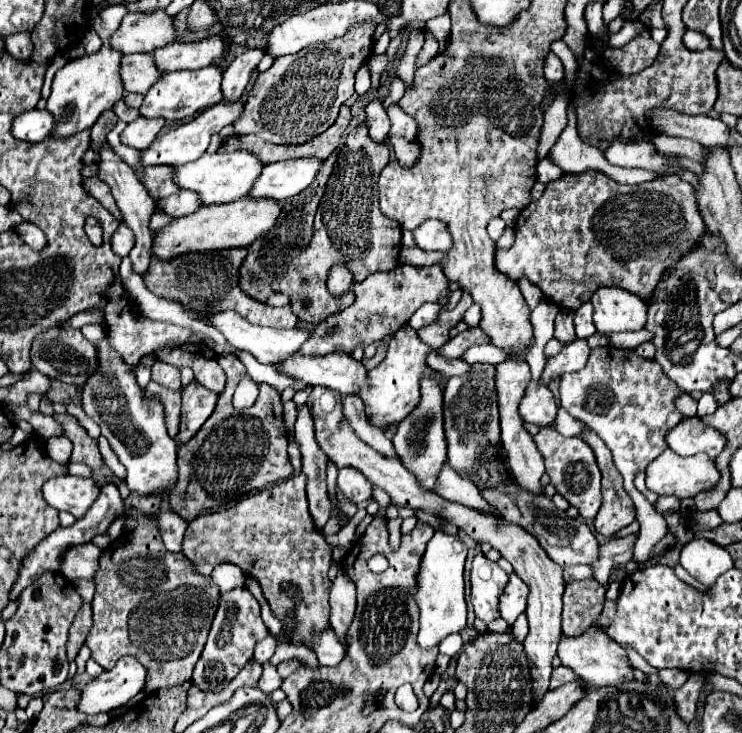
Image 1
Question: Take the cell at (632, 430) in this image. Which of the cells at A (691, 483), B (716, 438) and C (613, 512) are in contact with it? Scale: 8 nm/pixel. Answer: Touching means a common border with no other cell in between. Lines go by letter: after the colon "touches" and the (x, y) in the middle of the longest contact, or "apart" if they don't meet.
A: touches (654, 458)
B: touches (668, 431)
C: touches (615, 468)

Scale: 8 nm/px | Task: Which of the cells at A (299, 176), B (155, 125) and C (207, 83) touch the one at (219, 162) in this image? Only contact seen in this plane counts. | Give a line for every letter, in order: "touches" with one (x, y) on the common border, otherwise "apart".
A: touches (256, 180)
B: apart
C: apart

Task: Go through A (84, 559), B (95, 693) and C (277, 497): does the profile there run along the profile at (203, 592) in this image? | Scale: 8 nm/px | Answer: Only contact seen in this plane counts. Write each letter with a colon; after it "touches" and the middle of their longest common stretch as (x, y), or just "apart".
A: touches (99, 565)
B: touches (137, 660)
C: touches (187, 557)

